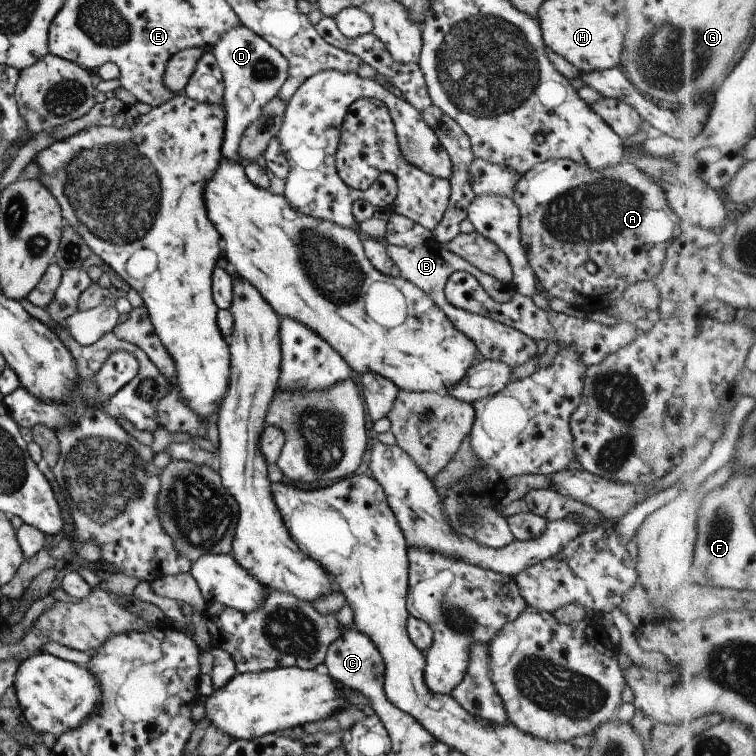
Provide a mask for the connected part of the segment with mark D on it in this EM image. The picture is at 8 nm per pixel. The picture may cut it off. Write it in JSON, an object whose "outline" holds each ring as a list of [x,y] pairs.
{"outline":[[[241,24],[224,32],[210,51],[219,67],[224,88],[222,100],[226,115],[221,156],[226,161],[234,162],[243,131],[259,116],[263,105],[278,94],[286,79],[288,64],[278,50]]]}

